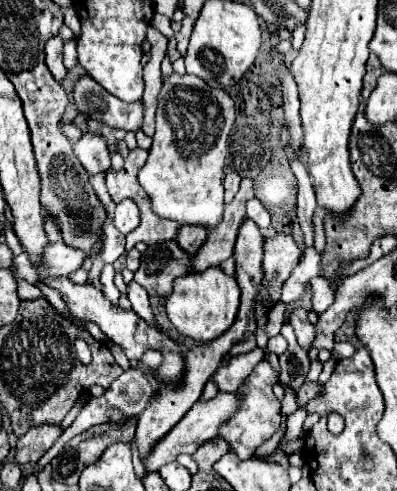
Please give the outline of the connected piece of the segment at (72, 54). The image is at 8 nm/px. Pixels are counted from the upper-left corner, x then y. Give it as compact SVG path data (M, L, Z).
M70 38L66 44L64 44L64 66L66 68L72 68L78 60L78 54L76 54L76 38Z

